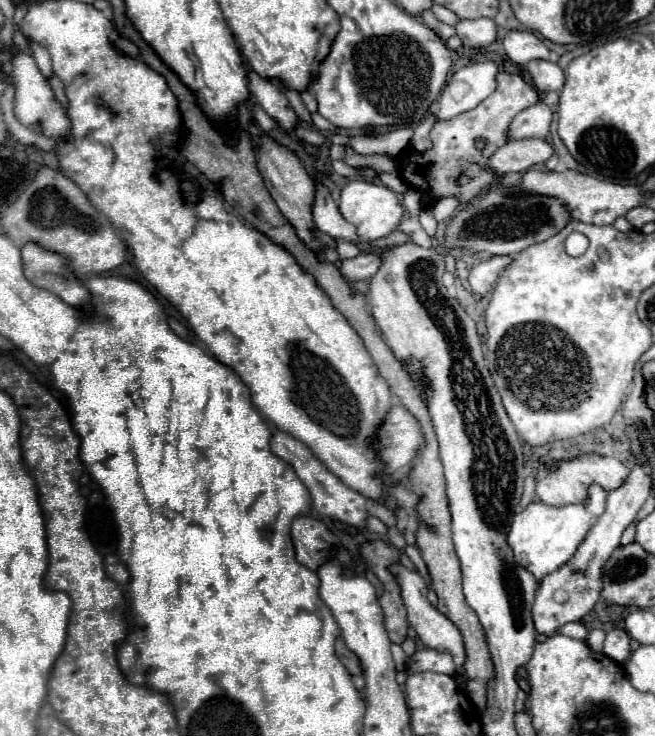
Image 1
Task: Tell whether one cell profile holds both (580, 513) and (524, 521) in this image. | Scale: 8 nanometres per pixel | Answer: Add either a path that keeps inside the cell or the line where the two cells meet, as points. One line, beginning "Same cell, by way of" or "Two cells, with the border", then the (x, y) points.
Same cell, by way of (552, 525)

